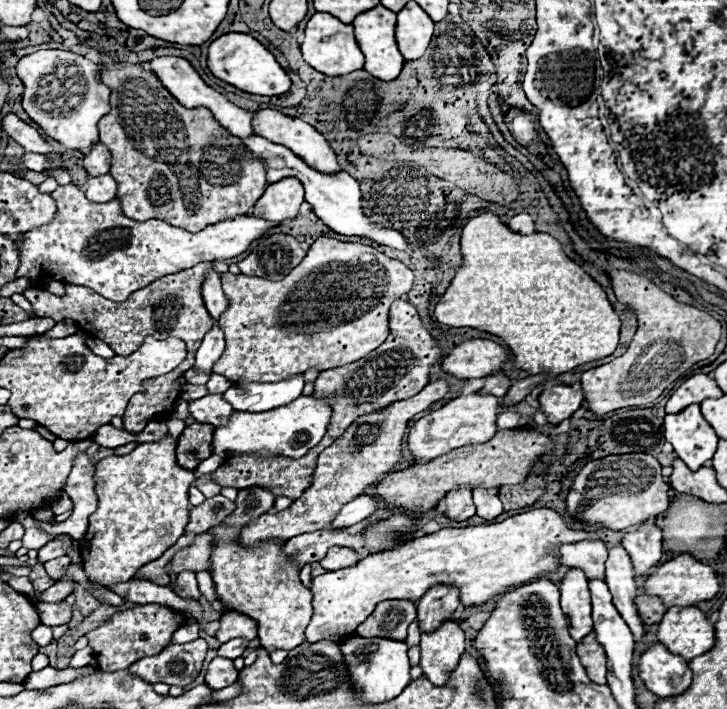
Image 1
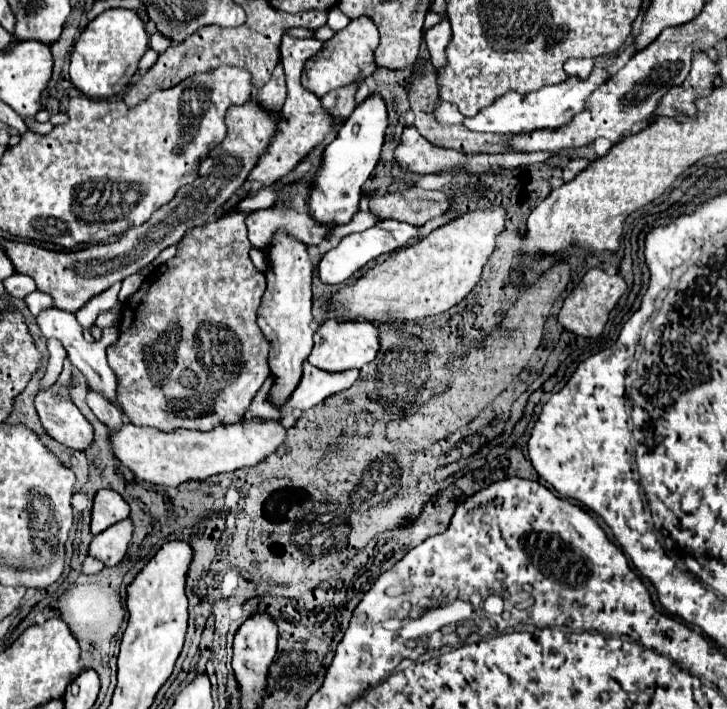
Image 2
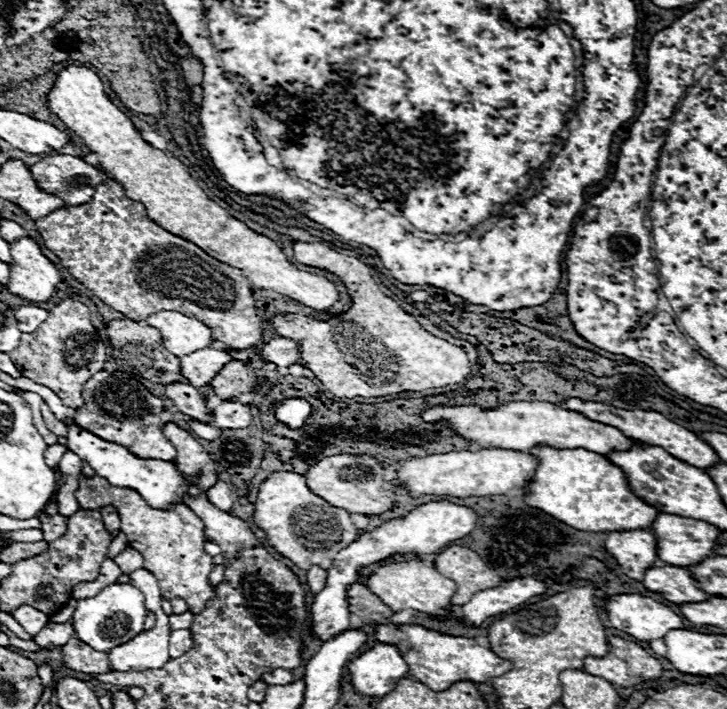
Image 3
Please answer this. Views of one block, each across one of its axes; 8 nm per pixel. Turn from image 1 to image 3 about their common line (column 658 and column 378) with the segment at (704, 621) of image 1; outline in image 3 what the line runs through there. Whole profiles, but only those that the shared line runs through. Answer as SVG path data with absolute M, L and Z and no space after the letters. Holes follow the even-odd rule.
M394 622L378 624L378 628L374 630L374 636L382 644L396 646L410 668L410 676L436 692L442 692L450 684L460 680L470 680L476 684L490 682L492 678L506 674L512 666L508 664L508 660L498 658L490 648L478 646L474 638L450 636L432 628L426 628L422 624L394 624Z

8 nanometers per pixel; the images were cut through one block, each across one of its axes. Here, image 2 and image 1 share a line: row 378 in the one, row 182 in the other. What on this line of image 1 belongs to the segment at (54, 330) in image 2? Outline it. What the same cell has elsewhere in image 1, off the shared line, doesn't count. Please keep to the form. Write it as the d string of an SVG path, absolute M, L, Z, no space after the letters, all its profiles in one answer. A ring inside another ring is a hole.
M110 174L98 176L98 178L88 178L88 182L84 184L84 192L86 198L92 202L108 202L116 198L116 180Z

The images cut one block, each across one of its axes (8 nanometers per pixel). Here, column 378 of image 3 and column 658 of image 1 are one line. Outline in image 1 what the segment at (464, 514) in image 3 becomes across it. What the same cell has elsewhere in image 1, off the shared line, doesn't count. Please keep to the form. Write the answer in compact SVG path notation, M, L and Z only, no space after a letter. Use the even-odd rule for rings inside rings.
M642 522L634 532L626 532L622 546L628 550L636 574L646 574L662 558L662 530Z

